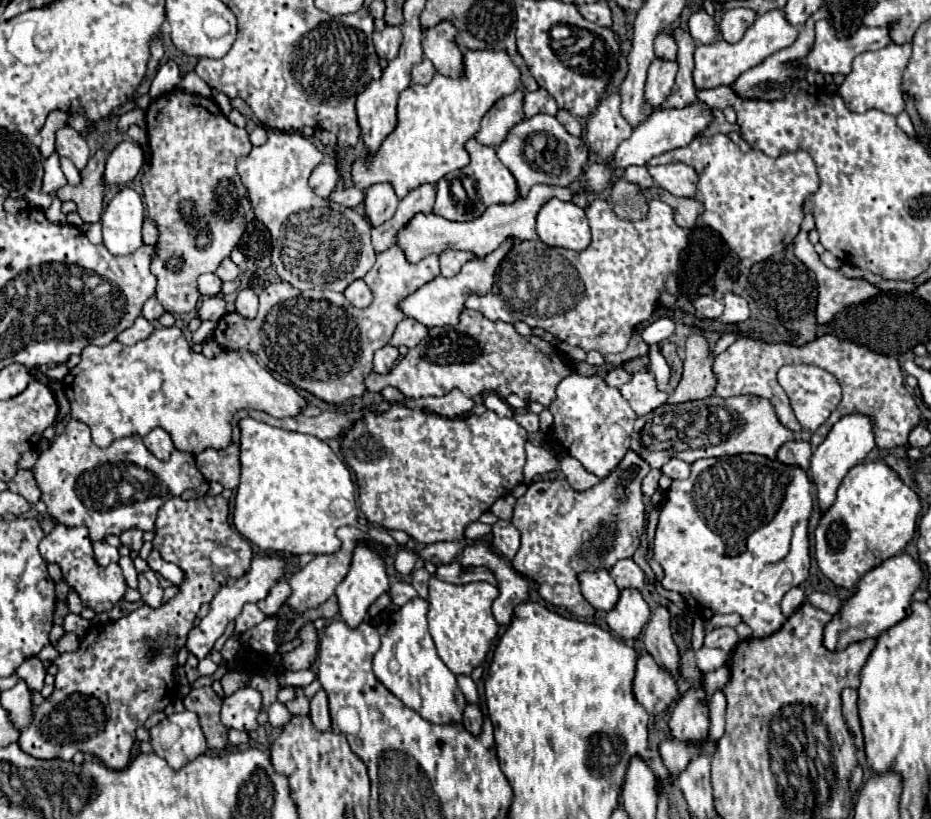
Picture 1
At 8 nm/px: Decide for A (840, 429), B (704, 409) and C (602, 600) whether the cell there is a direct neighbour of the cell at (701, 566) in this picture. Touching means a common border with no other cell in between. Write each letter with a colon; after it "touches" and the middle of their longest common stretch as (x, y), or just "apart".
A: touches (811, 480)
B: touches (735, 454)
C: apart

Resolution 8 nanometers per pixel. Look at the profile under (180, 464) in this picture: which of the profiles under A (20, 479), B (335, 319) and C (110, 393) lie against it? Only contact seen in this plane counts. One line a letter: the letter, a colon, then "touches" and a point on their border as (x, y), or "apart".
A: touches (36, 483)
B: apart
C: touches (93, 439)

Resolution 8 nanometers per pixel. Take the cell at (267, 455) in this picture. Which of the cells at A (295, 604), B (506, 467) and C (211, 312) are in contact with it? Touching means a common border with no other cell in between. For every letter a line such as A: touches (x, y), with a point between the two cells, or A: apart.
A: touches (340, 538)
B: touches (354, 483)
C: apart

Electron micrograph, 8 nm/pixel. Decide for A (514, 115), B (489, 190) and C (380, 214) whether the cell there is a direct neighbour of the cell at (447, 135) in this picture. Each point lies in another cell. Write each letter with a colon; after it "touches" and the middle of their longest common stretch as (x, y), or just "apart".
A: touches (491, 108)
B: touches (462, 166)
C: touches (386, 182)

